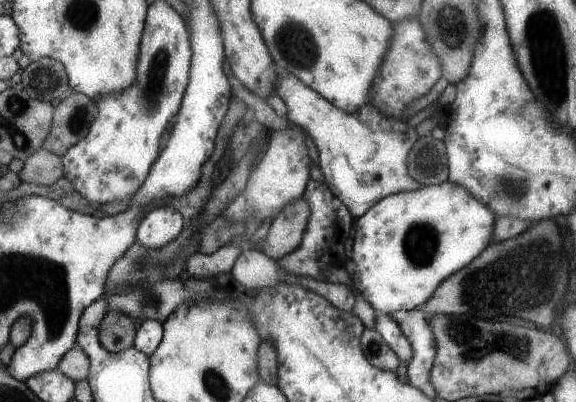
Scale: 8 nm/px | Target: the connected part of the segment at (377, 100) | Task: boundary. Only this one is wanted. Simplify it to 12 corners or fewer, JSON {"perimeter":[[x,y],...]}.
{"perimeter":[[418,16],[392,22],[370,105],[400,117],[443,65]]}

